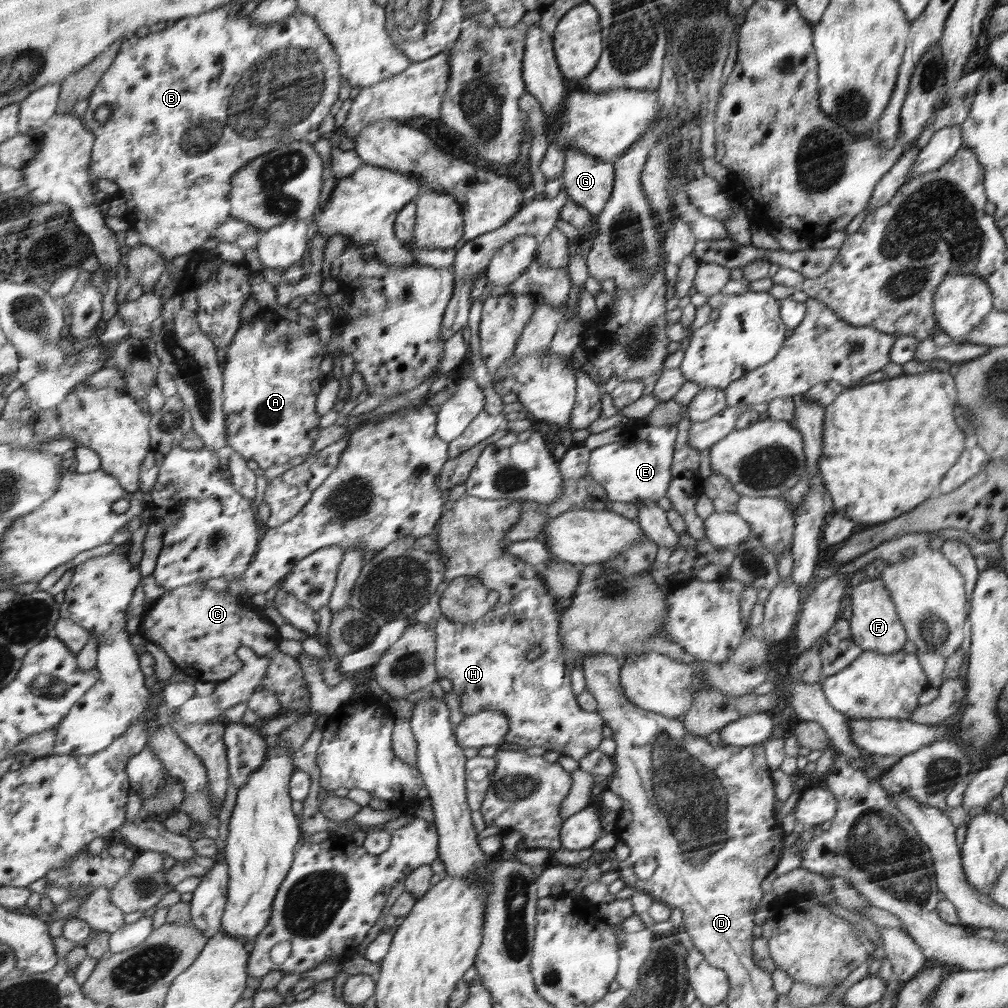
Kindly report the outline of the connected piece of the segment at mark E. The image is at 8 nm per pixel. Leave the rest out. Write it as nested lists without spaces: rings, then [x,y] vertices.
[[[646,425],[638,429],[635,437],[610,442],[592,450],[588,471],[604,487],[608,500],[640,504],[644,500],[658,501],[665,496],[672,482],[672,460],[676,444],[677,425]]]

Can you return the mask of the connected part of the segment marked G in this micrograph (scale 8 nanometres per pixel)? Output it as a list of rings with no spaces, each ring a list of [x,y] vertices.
[[[564,145],[563,152],[566,154],[563,168],[564,193],[568,194],[568,200],[584,207],[589,213],[597,216],[608,204],[612,194],[612,180],[615,180],[612,162],[603,161],[595,156],[588,156],[584,151],[570,145]]]

